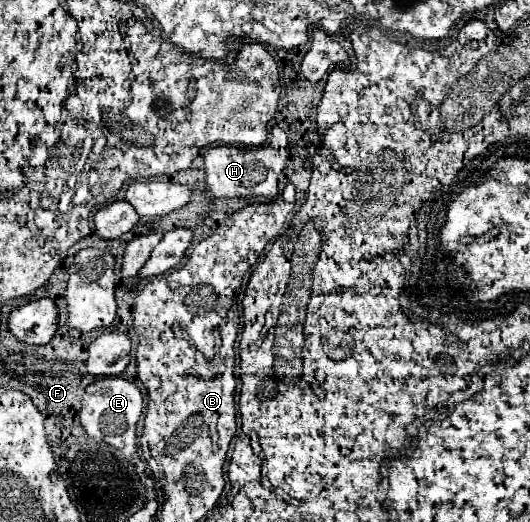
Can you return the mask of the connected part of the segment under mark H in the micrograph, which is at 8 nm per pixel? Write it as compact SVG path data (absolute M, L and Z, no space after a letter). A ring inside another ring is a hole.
M274 126L270 130L270 138L260 148L242 148L242 146L216 146L208 148L204 154L206 164L206 180L208 188L214 196L266 196L274 198L278 194L278 176L288 162L288 144L286 133ZM274 132L276 132L276 146L274 146ZM258 182L258 188L256 188Z

